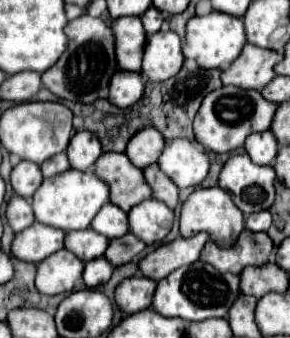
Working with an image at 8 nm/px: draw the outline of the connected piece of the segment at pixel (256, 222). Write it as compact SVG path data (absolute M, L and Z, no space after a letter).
M268 210L252 214L246 218L246 228L252 232L266 232L270 228L270 224L272 224L272 216Z

